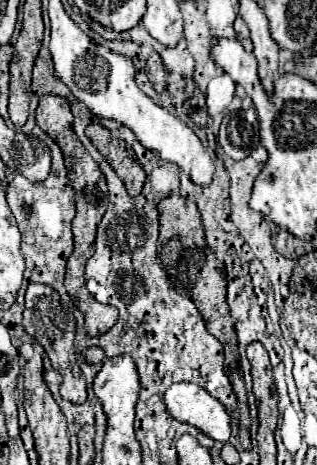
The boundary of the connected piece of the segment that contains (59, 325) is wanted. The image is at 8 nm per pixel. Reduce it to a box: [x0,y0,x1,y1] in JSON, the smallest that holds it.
[23,284,87,404]

